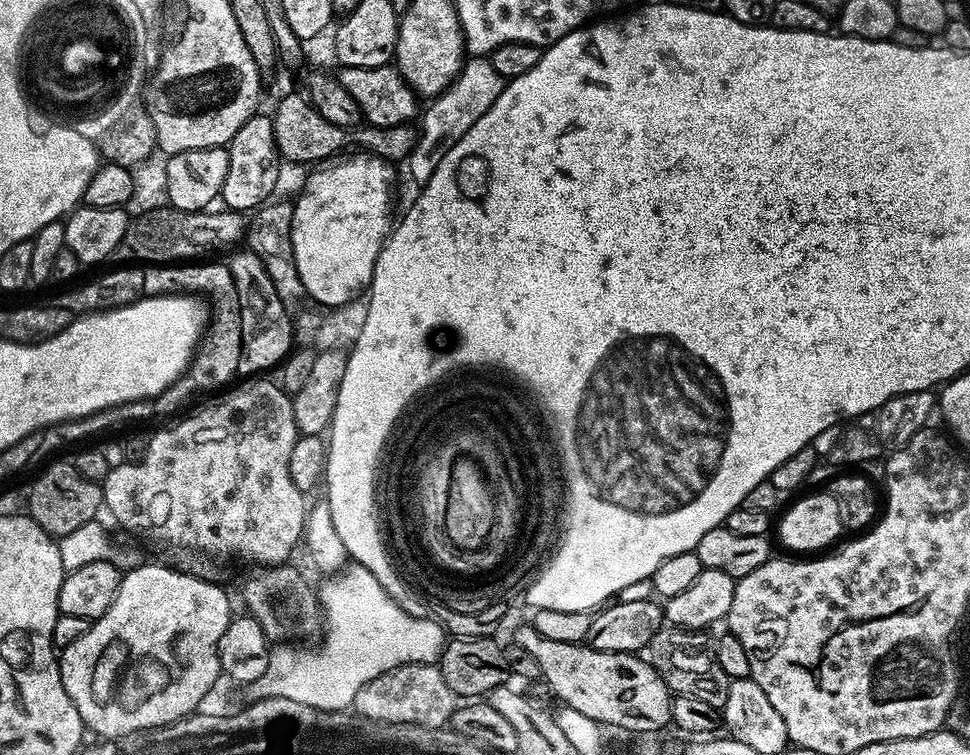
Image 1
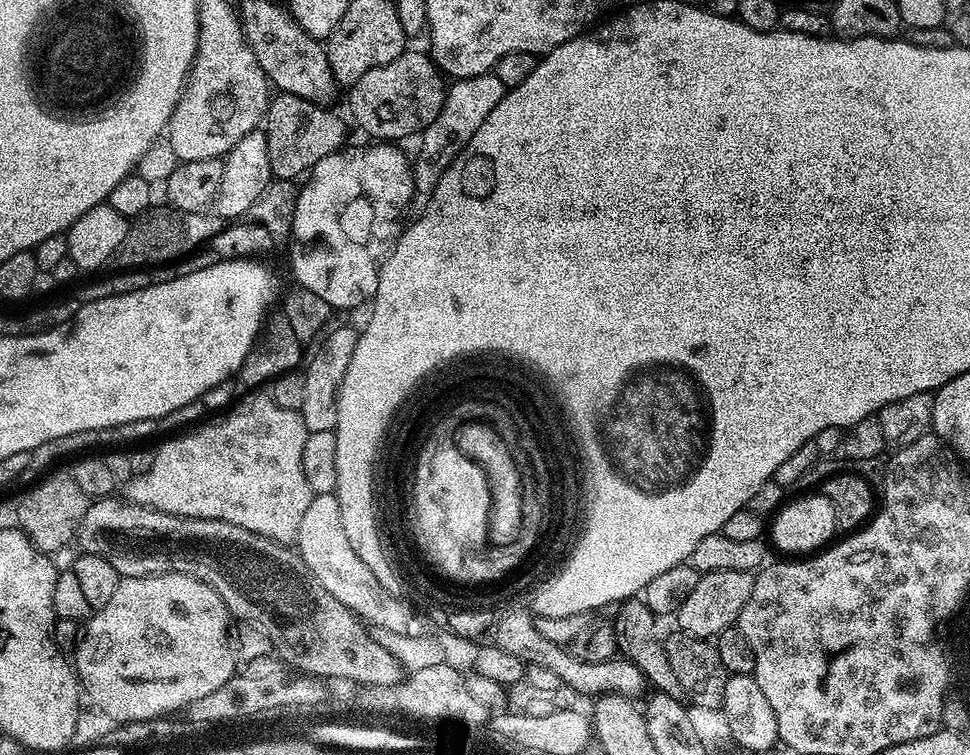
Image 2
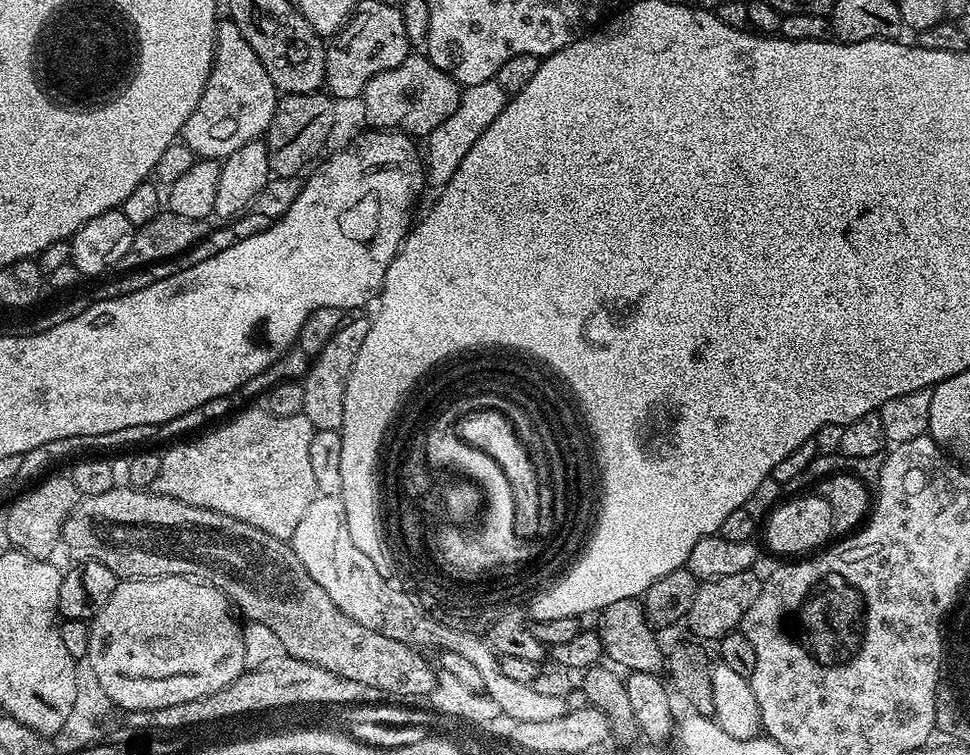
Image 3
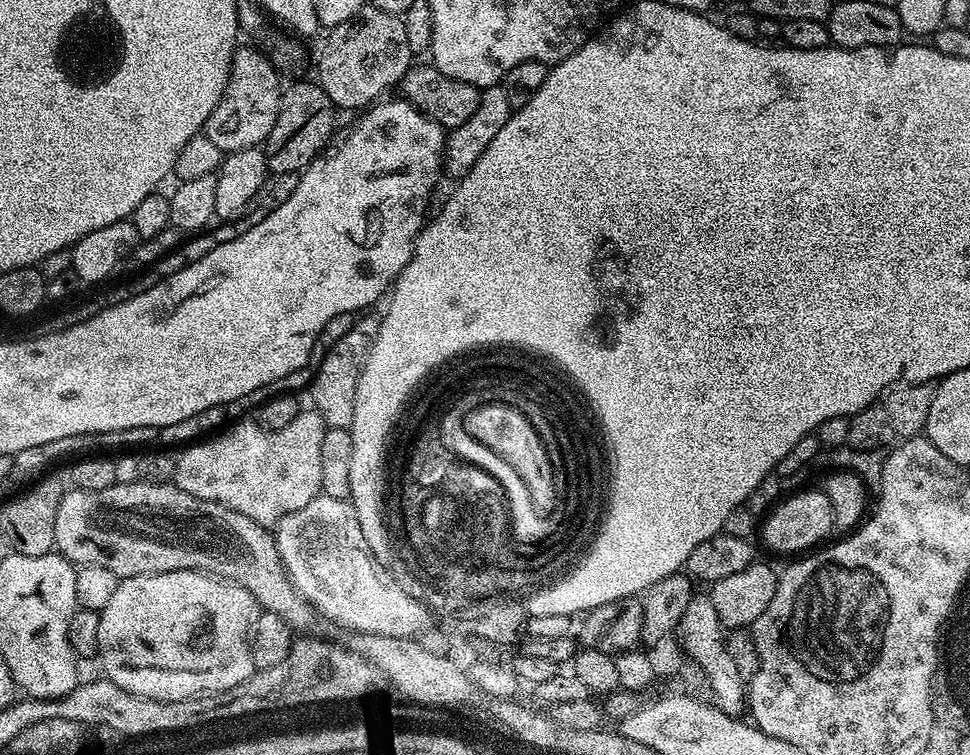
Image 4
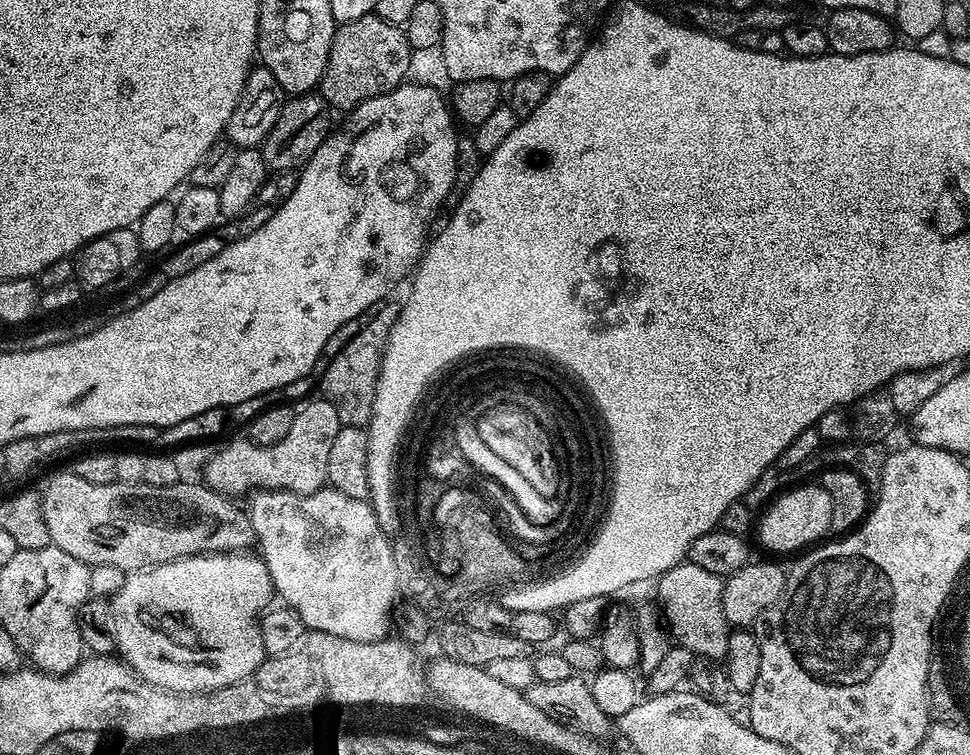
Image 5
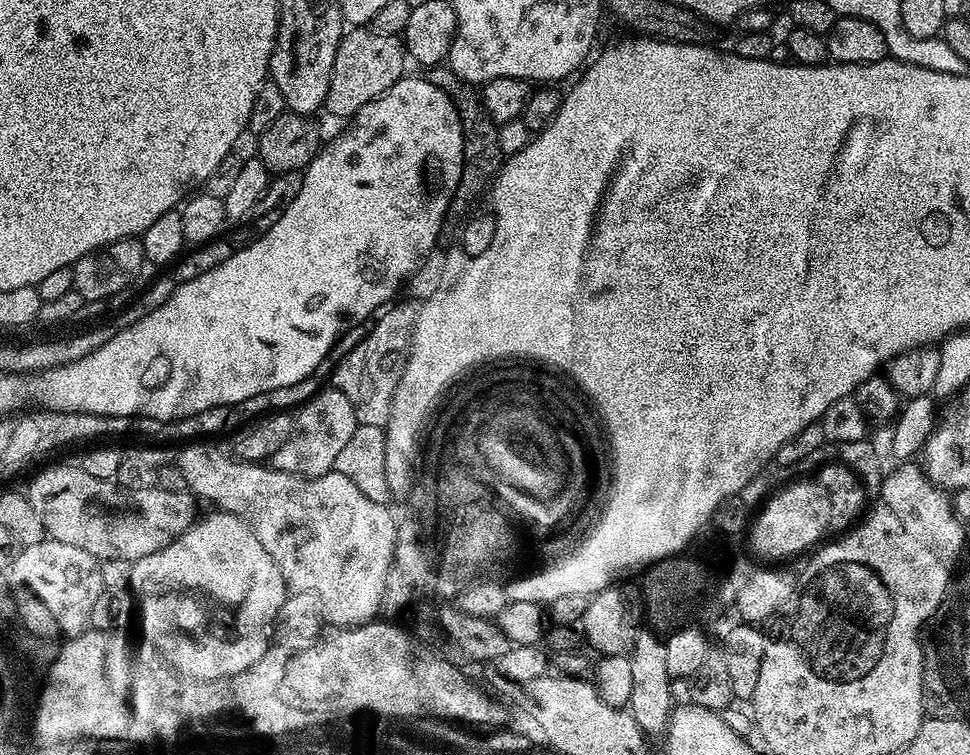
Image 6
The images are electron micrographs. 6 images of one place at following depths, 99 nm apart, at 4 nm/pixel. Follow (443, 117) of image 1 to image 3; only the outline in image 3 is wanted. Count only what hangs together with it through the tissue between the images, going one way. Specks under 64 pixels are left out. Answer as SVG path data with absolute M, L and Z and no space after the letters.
M494 78L486 82L467 85L461 91L457 110L454 110L454 114L445 122L436 126L426 138L425 179L431 187L434 185L434 188L441 188L448 184L454 170L461 164L462 158L469 153L471 146L474 146L486 127L498 118L498 114L505 108L507 101L507 92L502 90L502 86L499 86Z

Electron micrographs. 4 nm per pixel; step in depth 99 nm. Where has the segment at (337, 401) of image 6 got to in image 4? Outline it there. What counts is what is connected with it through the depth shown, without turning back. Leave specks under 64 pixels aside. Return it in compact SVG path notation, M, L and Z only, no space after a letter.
M301 410L290 426L273 432L255 419L241 419L211 438L189 443L188 449L175 457L174 483L194 498L218 502L254 522L275 526L286 514L302 510L306 502L321 495L325 427L314 410Z

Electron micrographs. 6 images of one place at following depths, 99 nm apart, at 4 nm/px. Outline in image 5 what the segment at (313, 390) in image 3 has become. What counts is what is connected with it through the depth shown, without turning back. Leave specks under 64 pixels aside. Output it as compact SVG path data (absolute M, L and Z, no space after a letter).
M392 308L384 309L384 312L372 320L372 324L361 326L358 334L346 342L346 346L335 354L325 374L319 377L318 388L323 399L334 406L338 412L341 425L349 424L355 428L363 428L372 417L372 407L376 398L376 379L380 377L380 363L384 357L384 348L388 345L390 330L396 321L396 312Z

